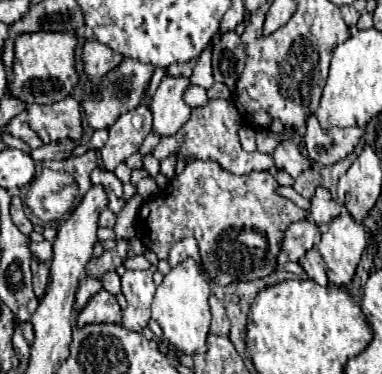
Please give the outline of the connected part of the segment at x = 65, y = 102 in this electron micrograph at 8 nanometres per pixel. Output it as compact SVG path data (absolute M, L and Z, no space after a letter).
M64 97L62 101L50 105L28 105L30 127L38 133L44 143L52 143L58 139L74 139L82 137L82 113L80 103L72 97Z

